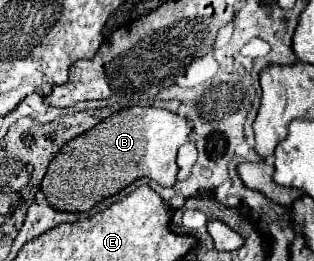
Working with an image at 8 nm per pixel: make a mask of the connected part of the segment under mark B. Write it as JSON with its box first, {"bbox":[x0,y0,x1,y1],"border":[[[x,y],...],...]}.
{"bbox":[41,109,189,213],"border":[[[123,109],[63,145],[45,173],[41,191],[53,209],[75,213],[93,209],[99,201],[117,195],[141,177],[149,177],[163,187],[173,187],[179,171],[175,157],[179,147],[189,141],[189,133],[189,121],[167,109]]]}

